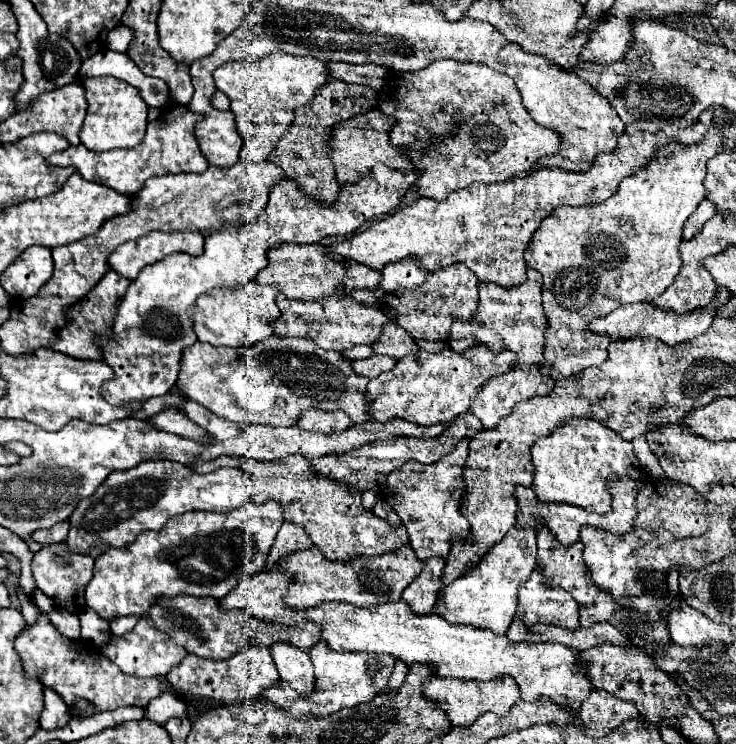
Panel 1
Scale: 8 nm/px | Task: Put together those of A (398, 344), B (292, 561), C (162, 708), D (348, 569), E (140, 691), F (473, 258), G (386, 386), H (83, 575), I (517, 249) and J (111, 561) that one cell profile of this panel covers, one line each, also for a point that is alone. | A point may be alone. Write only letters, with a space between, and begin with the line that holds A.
A
B D
C
E
F I
G
H
J

